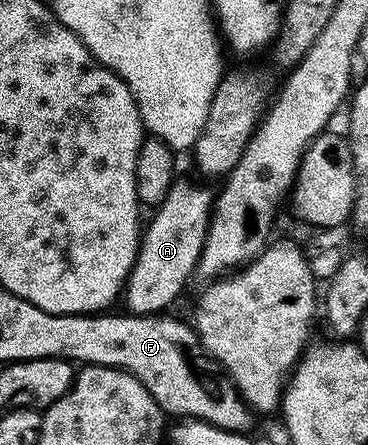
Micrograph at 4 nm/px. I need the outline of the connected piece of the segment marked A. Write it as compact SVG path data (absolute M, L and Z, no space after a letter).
M181 177L174 178L173 187L167 193L167 197L162 201L161 206L156 208L152 212L153 220L149 223L149 228L145 227L143 234L140 236L141 238L141 249L137 253L137 260L135 261L135 265L131 269L131 273L129 274L128 279L124 280L123 283L123 303L125 299L125 303L130 312L134 315L156 315L158 313L164 312L166 309L169 309L169 306L172 305L173 302L177 299L177 294L180 293L181 290L185 287L185 282L188 281L189 278L193 275L193 270L198 270L201 254L203 253L203 249L205 248L205 242L207 241L207 237L209 236L209 224L213 217L213 206L215 204L215 191L212 191L209 187L200 187L197 183L192 183L189 179L181 179Z

